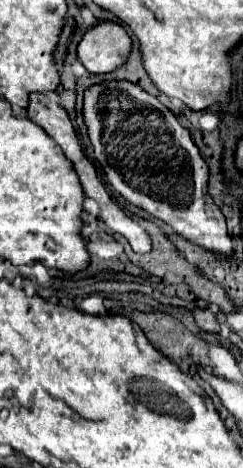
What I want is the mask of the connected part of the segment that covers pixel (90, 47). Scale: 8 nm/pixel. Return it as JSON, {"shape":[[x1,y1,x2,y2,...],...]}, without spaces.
{"shape":[[103,20,85,30,77,46,77,56,89,72,103,74,121,66,129,50,131,38,123,26,111,20]]}

